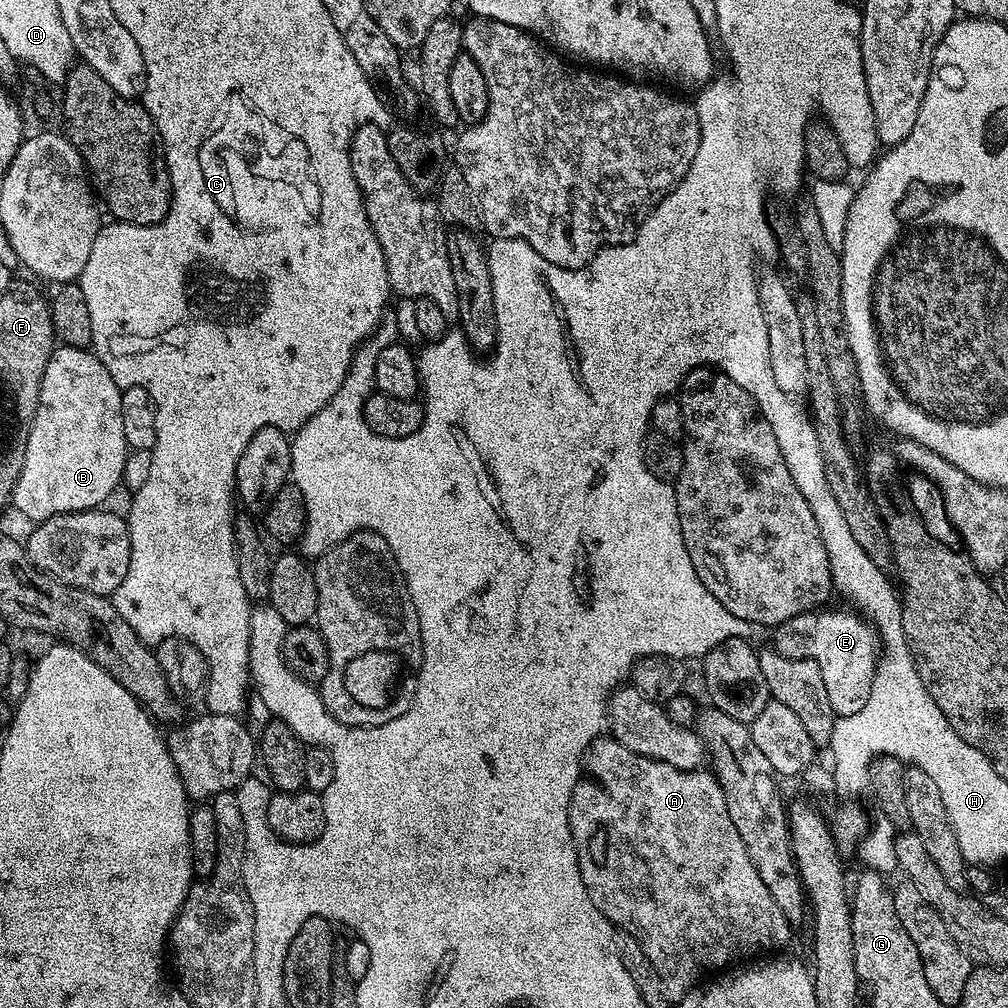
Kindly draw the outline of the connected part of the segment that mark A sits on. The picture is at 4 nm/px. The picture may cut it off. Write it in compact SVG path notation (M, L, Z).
M601 738L588 749L586 767L583 769L580 781L574 786L572 804L568 808L568 825L576 847L576 857L580 863L582 882L586 886L594 906L598 906L598 910L608 919L609 924L617 929L624 928L620 930L639 942L646 958L650 958L650 962L662 982L665 996L672 1002L683 1000L687 992L693 991L701 983L699 980L707 972L720 972L723 968L728 967L731 969L733 966L740 966L751 961L748 960L751 956L760 956L763 952L776 952L779 948L786 947L788 939L791 938L792 931L794 931L790 921L780 913L780 908L774 902L766 882L762 882L754 862L750 862L746 842L732 821L725 789L723 787L720 789L721 781L719 779L716 781L710 773L704 771L678 770L666 762L658 762L634 754L630 750L626 750L626 746L622 746L617 740Z

